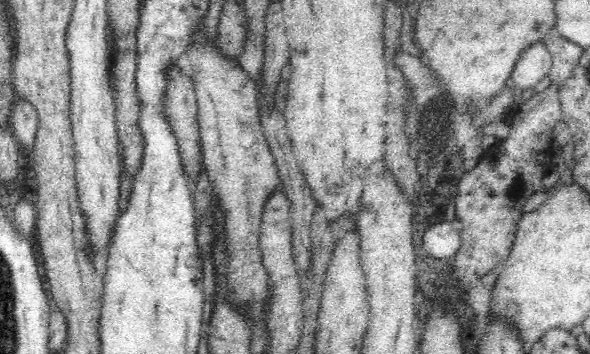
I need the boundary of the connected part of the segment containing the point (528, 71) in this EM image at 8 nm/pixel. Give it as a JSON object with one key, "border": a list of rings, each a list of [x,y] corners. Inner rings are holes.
{"border":[[[544,40],[532,43],[517,58],[516,65],[512,69],[510,78],[515,84],[515,90],[519,94],[521,91],[532,88],[547,77],[551,69],[551,54],[545,46]]]}

